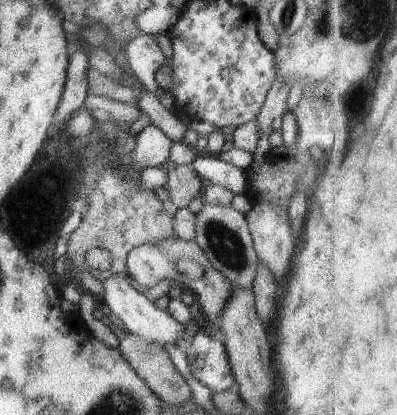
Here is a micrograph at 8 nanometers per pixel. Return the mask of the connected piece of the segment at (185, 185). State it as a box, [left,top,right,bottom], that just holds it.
[167,166,205,209]

